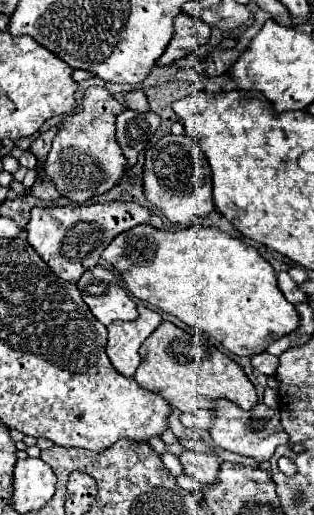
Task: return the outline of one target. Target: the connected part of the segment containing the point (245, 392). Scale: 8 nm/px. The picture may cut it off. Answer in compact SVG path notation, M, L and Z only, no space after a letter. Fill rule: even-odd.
M161 322L161 326L143 342L141 364L133 376L141 388L161 394L181 412L193 412L199 408L213 408L219 398L227 398L251 410L257 406L257 392L243 368L219 352L215 346L203 346L201 334L191 334L177 328L173 322Z

